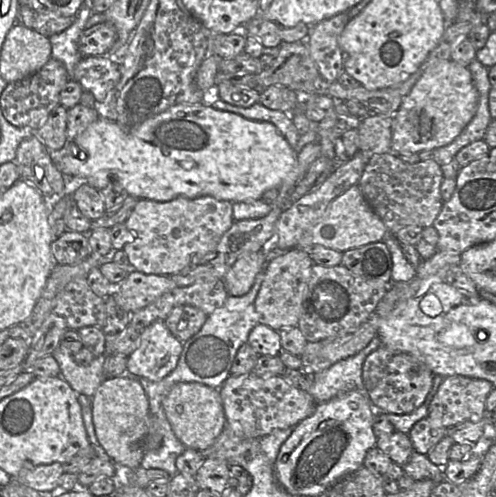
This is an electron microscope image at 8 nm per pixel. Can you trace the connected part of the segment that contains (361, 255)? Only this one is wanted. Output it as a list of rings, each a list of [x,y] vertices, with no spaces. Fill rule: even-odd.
[[[383,241],[344,251],[341,265],[368,280],[384,284],[391,281],[392,258]]]

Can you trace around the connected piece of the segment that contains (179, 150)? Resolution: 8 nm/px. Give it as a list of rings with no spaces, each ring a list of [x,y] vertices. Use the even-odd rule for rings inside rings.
[[[179,104],[172,106],[166,111],[150,117],[131,129],[123,129],[113,121],[106,118],[98,118],[90,124],[81,134],[75,138],[75,143],[80,153],[85,154],[85,159],[79,159],[68,152],[64,147],[59,151],[50,151],[51,158],[60,172],[65,176],[73,176],[74,179],[85,179],[88,184],[101,191],[111,181],[117,181],[131,196],[141,199],[149,199],[166,202],[177,197],[197,198],[201,196],[212,196],[218,200],[226,200],[231,203],[245,202],[262,199],[262,195],[269,189],[280,187],[297,165],[298,154],[289,145],[280,131],[270,122],[253,121],[241,115],[214,109],[203,104]]]

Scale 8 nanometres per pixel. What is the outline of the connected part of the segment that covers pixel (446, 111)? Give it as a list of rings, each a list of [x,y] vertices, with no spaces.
[[[451,59],[428,67],[394,114],[391,152],[413,154],[449,145],[474,117],[478,99],[468,67]]]

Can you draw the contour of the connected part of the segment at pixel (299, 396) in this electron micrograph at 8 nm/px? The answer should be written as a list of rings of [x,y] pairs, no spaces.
[[[252,371],[243,375],[229,375],[219,388],[226,425],[237,436],[261,438],[276,429],[294,428],[315,410],[317,403],[306,391],[291,385],[282,376],[262,378]]]

